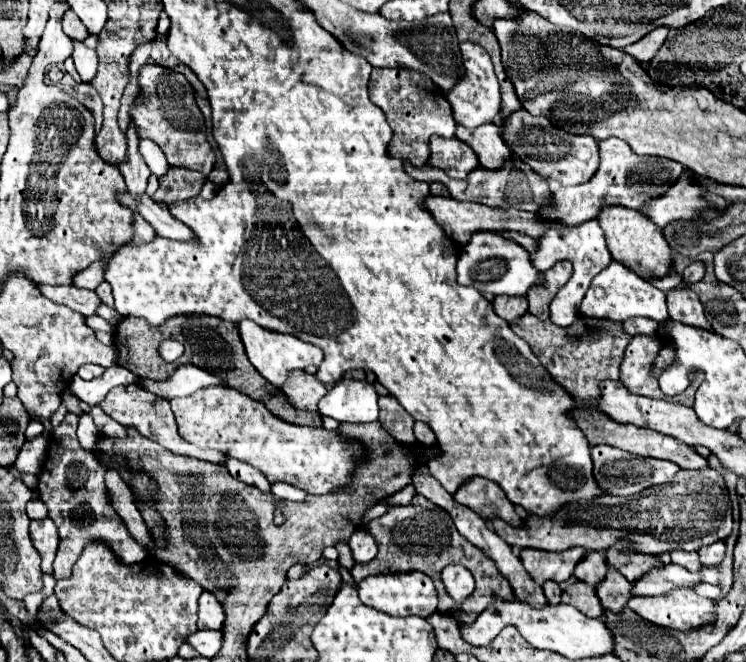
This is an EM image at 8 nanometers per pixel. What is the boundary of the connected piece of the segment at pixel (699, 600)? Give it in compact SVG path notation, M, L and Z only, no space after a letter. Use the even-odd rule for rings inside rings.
M673 590L667 596L635 596L627 604L635 614L655 626L671 630L695 630L715 622L715 602L693 590Z

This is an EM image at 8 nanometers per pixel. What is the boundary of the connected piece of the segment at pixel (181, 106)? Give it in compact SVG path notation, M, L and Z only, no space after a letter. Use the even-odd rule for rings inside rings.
M143 66L139 74L139 86L145 96L143 104L131 108L139 136L153 140L163 150L171 166L197 170L203 176L209 176L215 166L215 152L207 142L203 114L195 104L193 88L185 76L163 66Z

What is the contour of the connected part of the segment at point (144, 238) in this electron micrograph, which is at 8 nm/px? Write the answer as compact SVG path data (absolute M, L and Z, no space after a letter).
M135 214L135 238L133 238L133 242L149 242L151 238L155 238L155 230L151 228L151 224L143 222L143 218L139 218L139 214Z

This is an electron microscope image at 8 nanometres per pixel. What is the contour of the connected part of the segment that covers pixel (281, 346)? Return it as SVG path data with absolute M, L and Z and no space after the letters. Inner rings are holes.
M251 320L239 322L239 334L241 334L241 340L245 344L245 354L247 354L249 362L275 388L279 388L285 382L285 378L291 370L297 370L297 368L303 370L310 364L321 364L321 360L324 358L323 352L317 346L303 342L301 338L297 338L293 334L279 334L275 330L267 330L267 328L263 328Z

